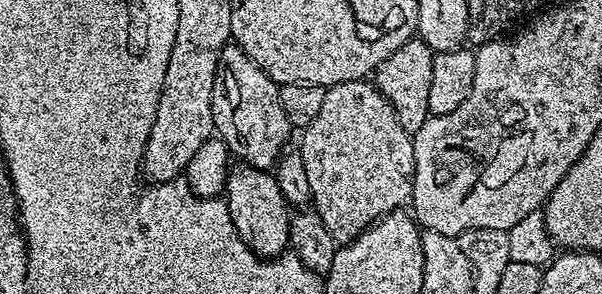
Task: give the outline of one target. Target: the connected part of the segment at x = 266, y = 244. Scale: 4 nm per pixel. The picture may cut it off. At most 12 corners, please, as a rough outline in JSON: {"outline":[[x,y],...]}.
{"outline":[[268,169],[227,173],[229,218],[249,250],[288,251],[292,213]]}

